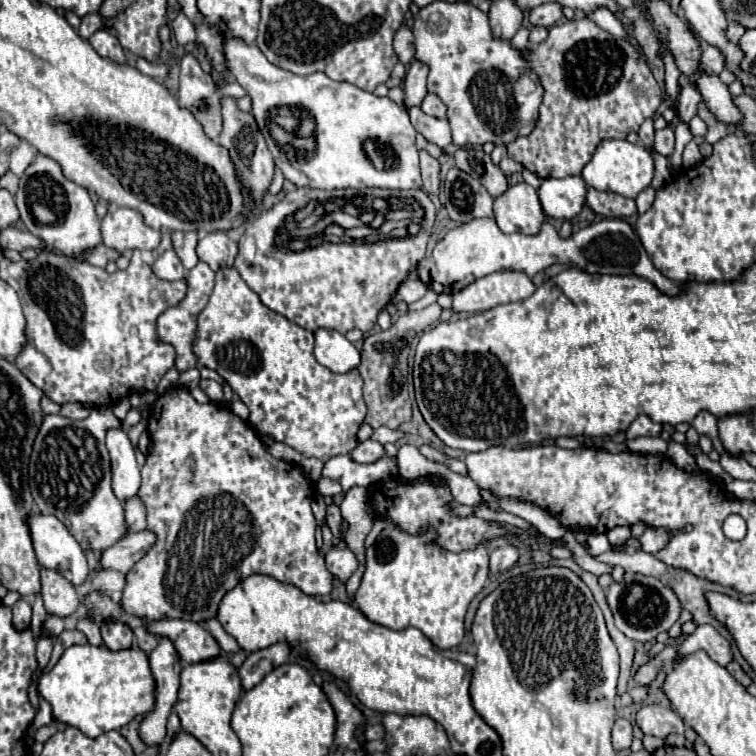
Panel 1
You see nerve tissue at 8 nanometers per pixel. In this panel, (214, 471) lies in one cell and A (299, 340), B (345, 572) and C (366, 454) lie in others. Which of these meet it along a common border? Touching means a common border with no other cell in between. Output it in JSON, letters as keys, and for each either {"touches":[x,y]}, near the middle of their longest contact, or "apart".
{"A":{"touches":[254,428]},"B":{"touches":[327,567]},"C":"apart"}

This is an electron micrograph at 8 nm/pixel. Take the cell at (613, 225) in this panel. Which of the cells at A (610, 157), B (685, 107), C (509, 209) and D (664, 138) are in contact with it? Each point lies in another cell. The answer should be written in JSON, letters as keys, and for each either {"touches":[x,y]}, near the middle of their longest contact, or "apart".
{"A":"apart","B":"apart","C":{"touches":[517,231]},"D":"apart"}

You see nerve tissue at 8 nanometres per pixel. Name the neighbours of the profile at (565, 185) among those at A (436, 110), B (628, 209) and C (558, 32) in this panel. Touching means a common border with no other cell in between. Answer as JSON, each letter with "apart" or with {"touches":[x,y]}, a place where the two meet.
{"A":"apart","B":{"touches":[585,196]},"C":{"touches":[561,177]}}

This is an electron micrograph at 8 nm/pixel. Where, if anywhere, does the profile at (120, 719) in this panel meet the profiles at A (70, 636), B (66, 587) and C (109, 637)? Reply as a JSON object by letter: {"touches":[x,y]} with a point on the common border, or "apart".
{"A":{"touches":[76,644]},"B":"apart","C":{"touches":[117,650]}}

